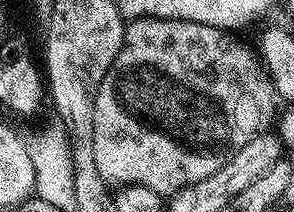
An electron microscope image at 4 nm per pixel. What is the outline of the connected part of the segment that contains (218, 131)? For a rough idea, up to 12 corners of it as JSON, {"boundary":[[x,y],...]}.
{"boundary":[[134,18],[94,100],[110,184],[171,196],[271,131],[221,27]]}

